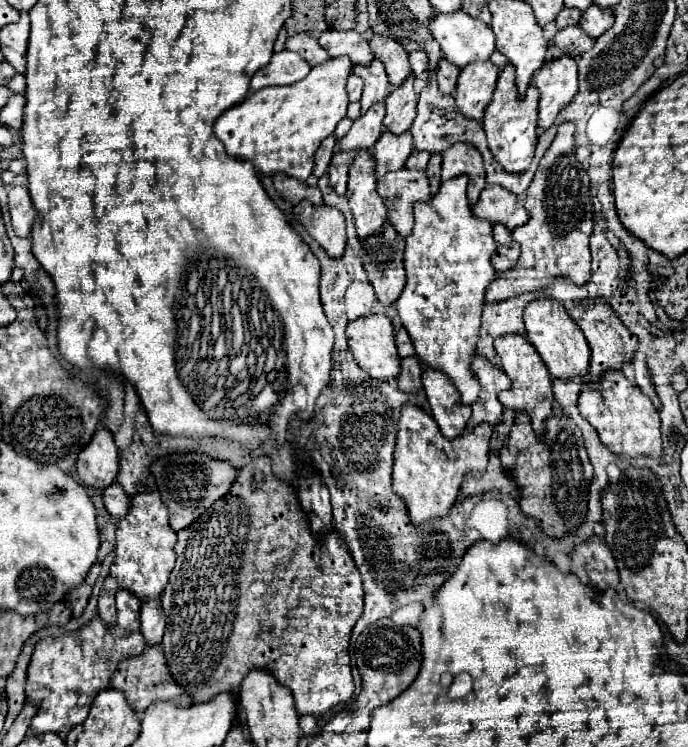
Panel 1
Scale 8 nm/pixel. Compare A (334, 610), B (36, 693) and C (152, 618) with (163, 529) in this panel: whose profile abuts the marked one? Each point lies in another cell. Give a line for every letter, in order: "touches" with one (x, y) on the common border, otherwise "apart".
A: touches (173, 563)
B: touches (107, 625)
C: touches (151, 599)

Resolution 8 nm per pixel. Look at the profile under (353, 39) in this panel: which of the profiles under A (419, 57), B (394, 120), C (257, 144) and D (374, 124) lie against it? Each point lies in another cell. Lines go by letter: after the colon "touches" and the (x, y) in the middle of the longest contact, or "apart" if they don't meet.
A: apart
B: apart
C: touches (345, 56)
D: apart

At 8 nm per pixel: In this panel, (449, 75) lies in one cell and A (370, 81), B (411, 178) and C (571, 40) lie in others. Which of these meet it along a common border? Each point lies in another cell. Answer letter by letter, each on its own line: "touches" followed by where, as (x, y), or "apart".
A: apart
B: apart
C: apart

